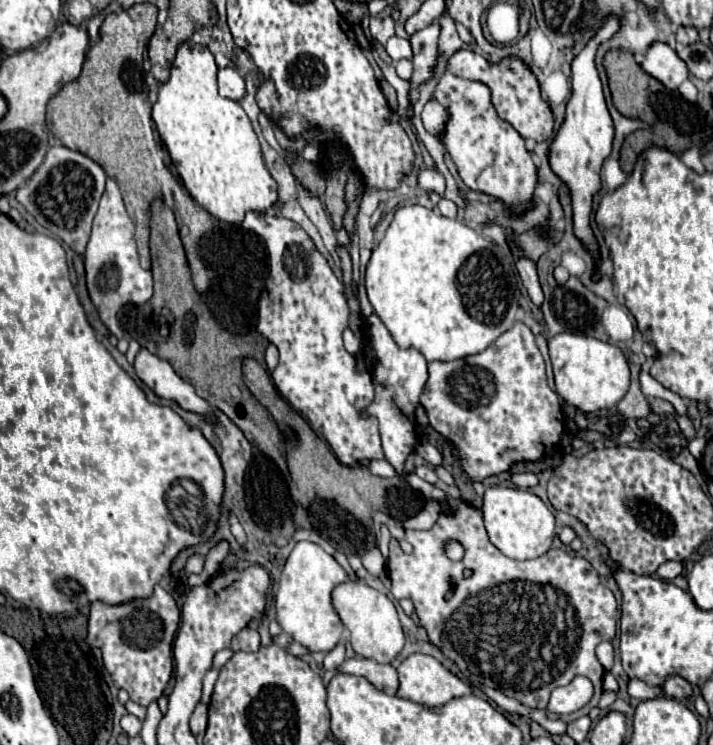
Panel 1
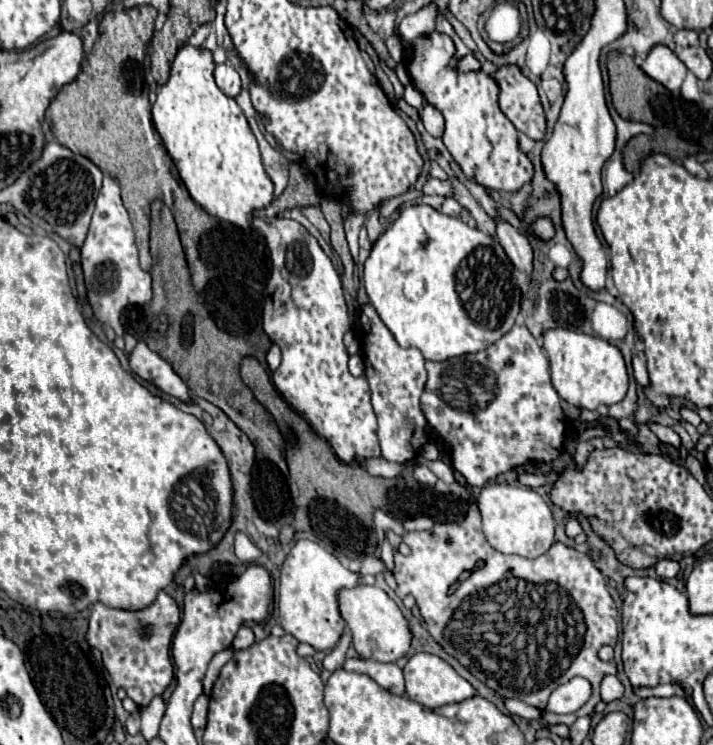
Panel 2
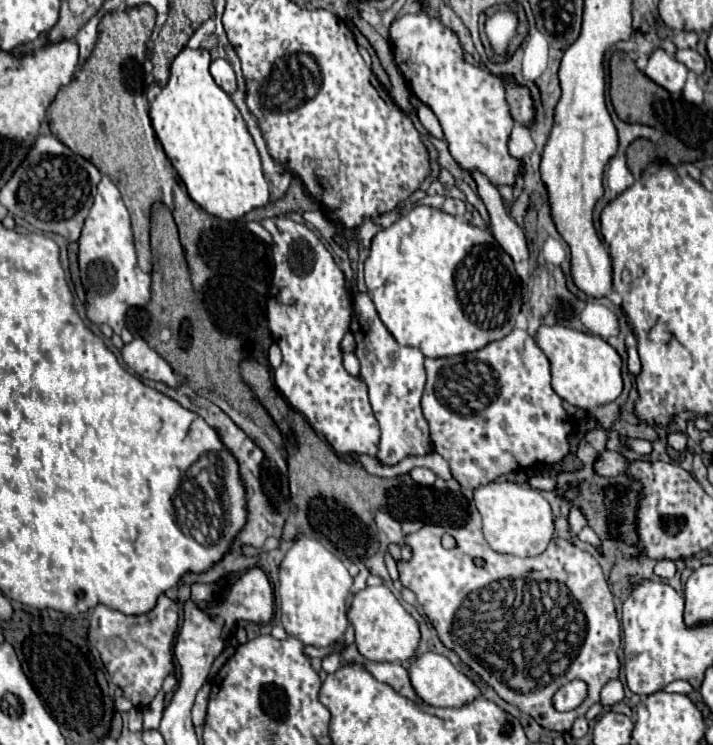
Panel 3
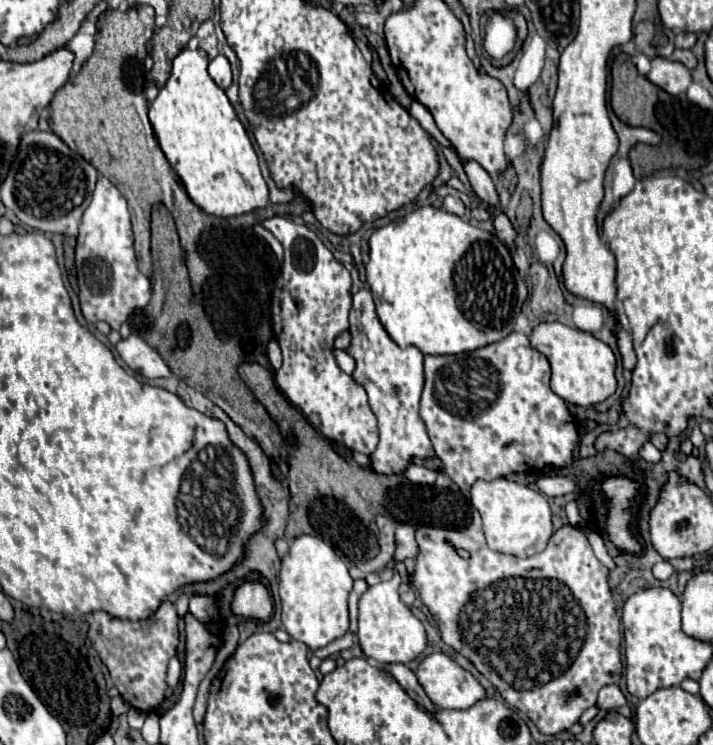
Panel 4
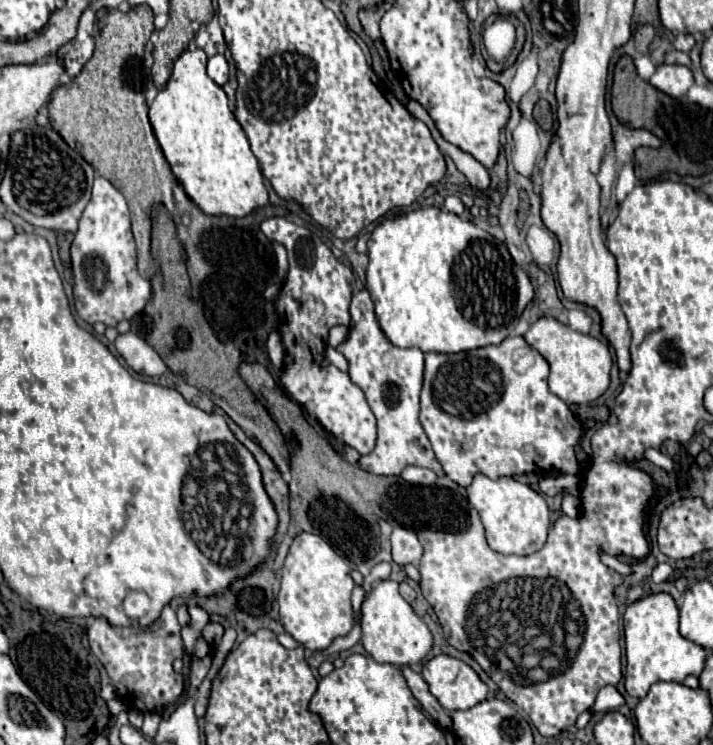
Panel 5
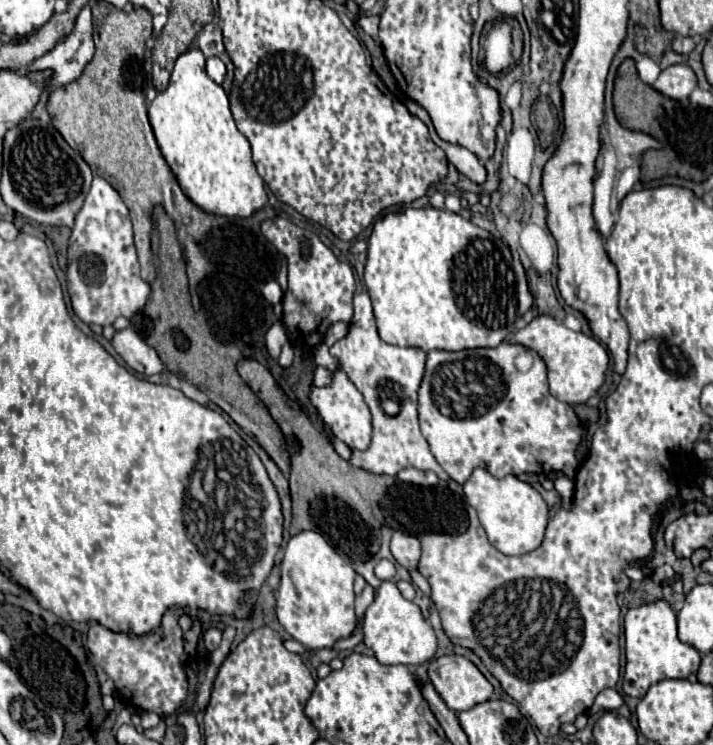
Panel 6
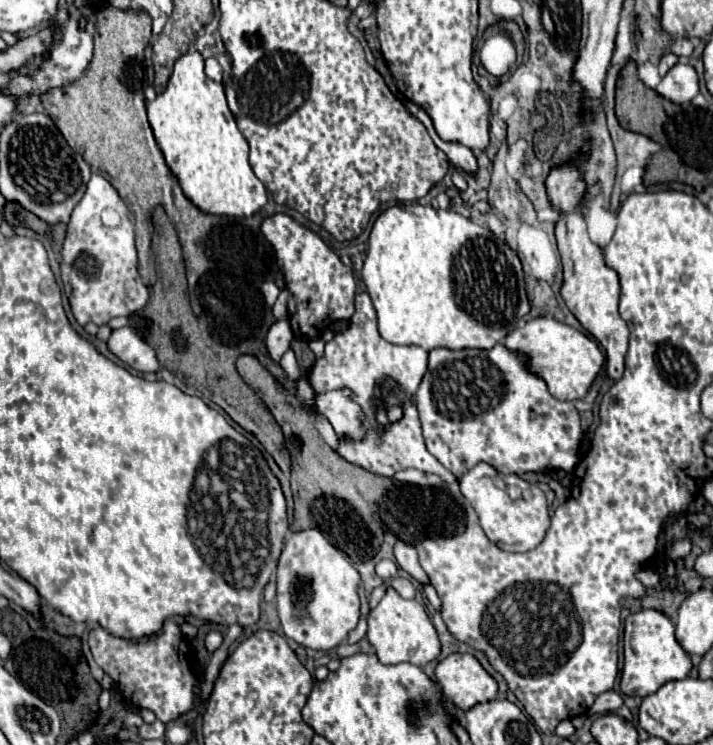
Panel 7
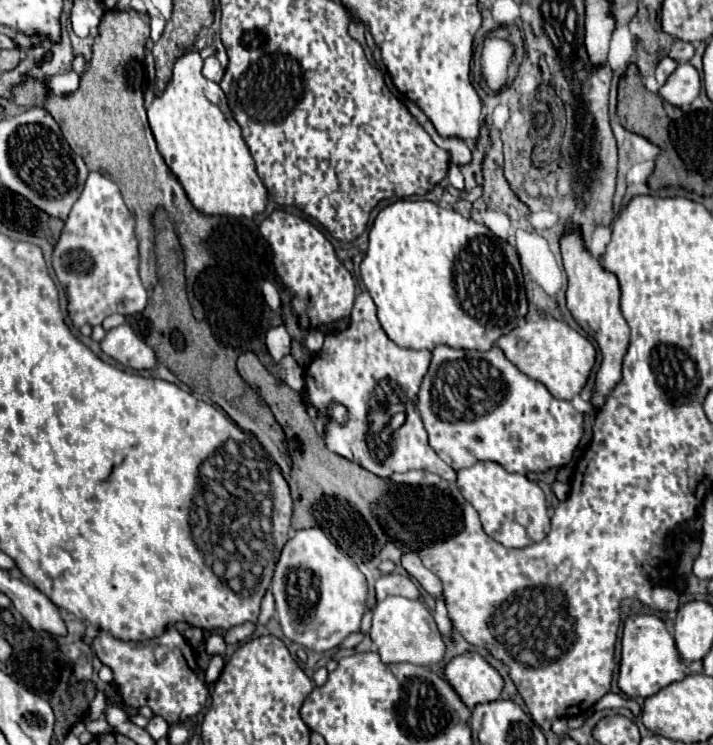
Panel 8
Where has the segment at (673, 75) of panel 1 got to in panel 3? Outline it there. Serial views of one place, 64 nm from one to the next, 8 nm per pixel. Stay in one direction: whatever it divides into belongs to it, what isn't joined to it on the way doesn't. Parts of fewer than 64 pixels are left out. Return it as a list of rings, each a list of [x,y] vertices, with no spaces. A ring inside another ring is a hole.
[[[658,48],[650,54],[648,64],[644,68],[644,74],[654,80],[656,84],[660,84],[662,88],[666,88],[670,94],[678,94],[684,88],[686,76],[688,76],[688,68],[684,68],[684,64],[680,64],[674,56],[670,56],[666,50]]]

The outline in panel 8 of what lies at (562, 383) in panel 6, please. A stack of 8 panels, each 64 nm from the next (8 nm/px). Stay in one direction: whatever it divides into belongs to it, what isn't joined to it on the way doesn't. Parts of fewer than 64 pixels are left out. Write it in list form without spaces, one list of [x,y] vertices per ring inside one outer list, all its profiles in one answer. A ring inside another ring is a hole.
[[[554,318],[524,322],[522,326],[502,336],[498,340],[498,346],[502,348],[506,358],[514,362],[526,376],[542,382],[550,390],[550,394],[560,400],[572,400],[574,396],[578,396],[596,366],[596,348],[592,346],[592,342],[570,328],[566,322]]]

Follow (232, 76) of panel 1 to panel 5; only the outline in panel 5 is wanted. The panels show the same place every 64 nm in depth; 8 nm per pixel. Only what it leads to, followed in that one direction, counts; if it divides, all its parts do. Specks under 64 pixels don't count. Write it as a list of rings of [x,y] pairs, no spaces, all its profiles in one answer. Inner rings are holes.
[[[222,54],[208,58],[208,76],[218,84],[224,86],[228,82],[228,62]]]

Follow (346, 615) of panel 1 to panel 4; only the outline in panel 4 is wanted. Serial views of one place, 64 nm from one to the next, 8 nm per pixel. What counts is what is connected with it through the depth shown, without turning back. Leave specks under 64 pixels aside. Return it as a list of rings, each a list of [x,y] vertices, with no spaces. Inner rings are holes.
[[[380,582],[370,586],[358,602],[358,642],[362,652],[376,660],[378,664],[392,662],[410,662],[414,660],[426,646],[426,634],[422,622],[410,612],[410,608],[398,596],[398,582]]]

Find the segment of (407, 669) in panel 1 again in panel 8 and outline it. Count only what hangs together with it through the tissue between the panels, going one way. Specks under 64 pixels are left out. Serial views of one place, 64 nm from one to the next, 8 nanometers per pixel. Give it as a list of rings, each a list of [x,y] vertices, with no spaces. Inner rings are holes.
[[[466,652],[454,656],[444,668],[444,678],[456,690],[460,700],[472,710],[476,704],[494,702],[502,692],[500,674],[478,654]]]

